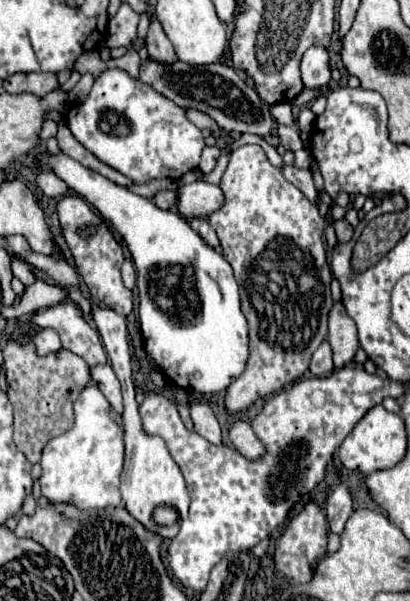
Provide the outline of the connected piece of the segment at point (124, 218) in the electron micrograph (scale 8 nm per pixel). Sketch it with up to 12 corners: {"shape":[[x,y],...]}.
{"shape":[[43,155],[125,241],[147,355],[185,391],[247,363],[231,265],[185,217]]}

